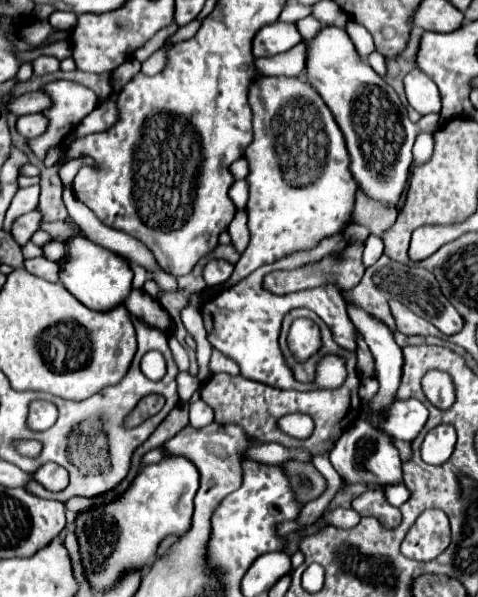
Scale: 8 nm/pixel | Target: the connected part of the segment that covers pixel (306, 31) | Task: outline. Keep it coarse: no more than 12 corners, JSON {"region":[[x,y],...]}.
{"region":[[312,16],[298,20],[298,32],[304,38],[316,34],[322,28],[316,18]]}

